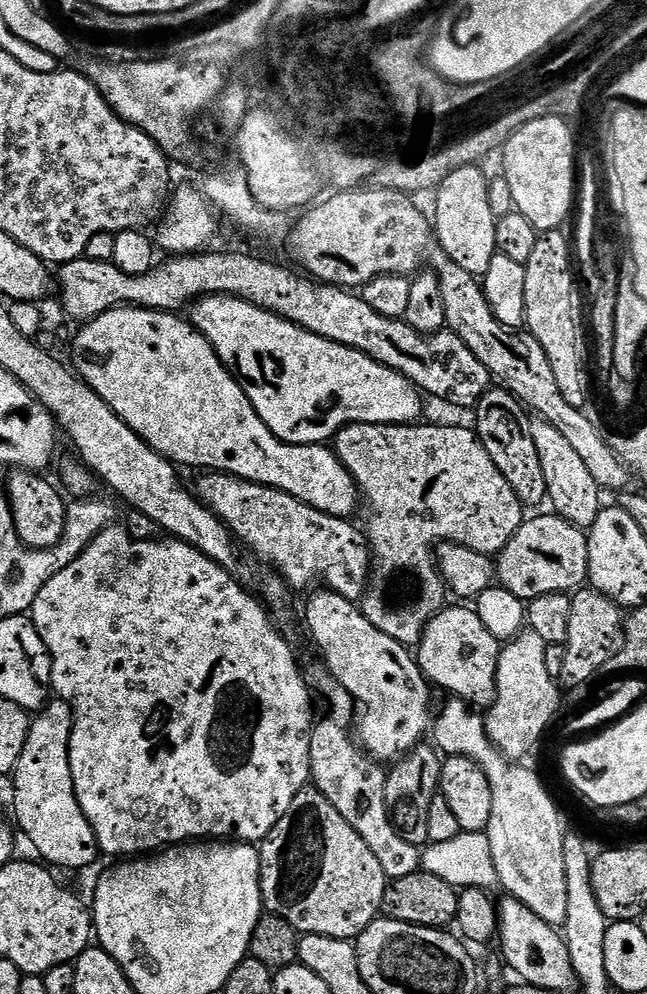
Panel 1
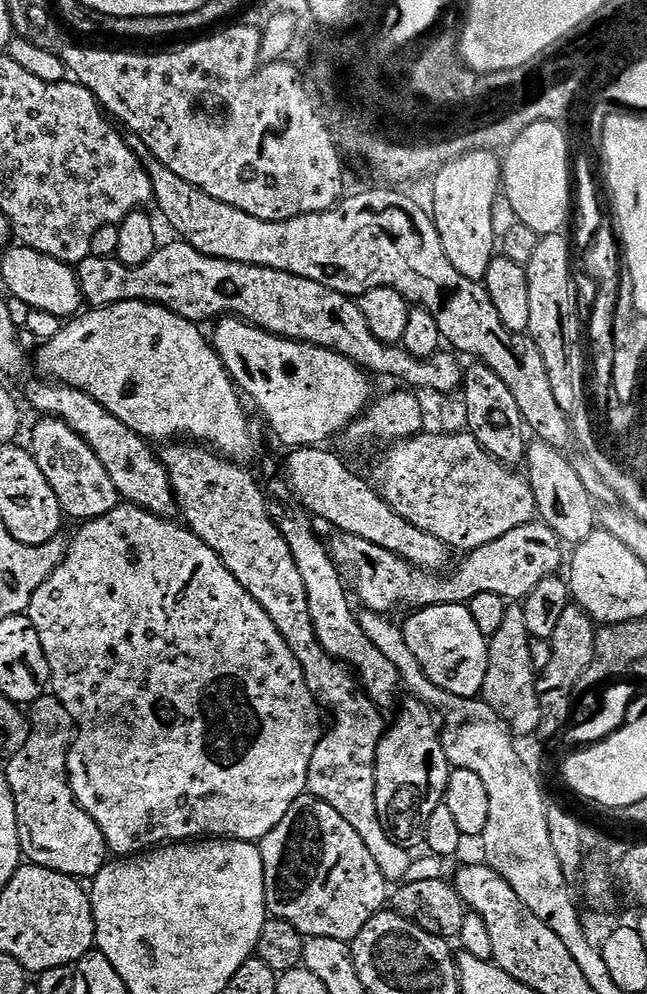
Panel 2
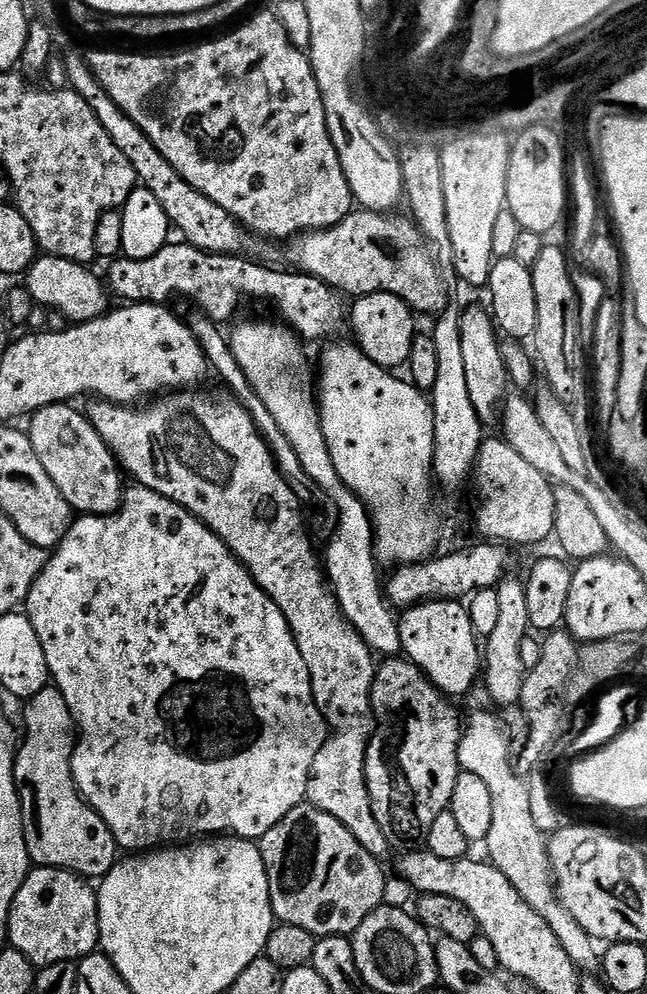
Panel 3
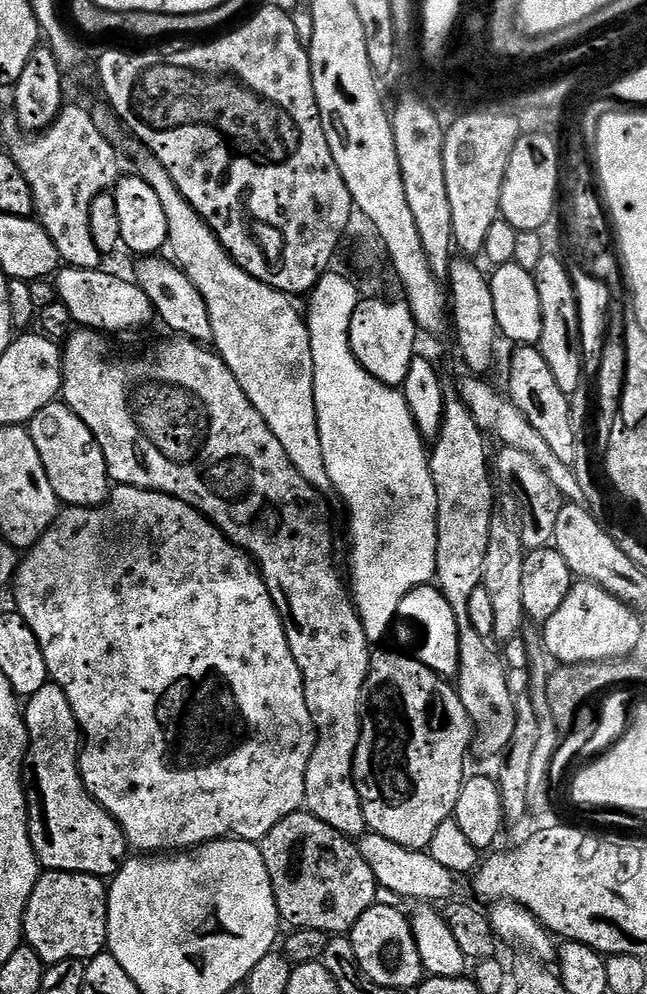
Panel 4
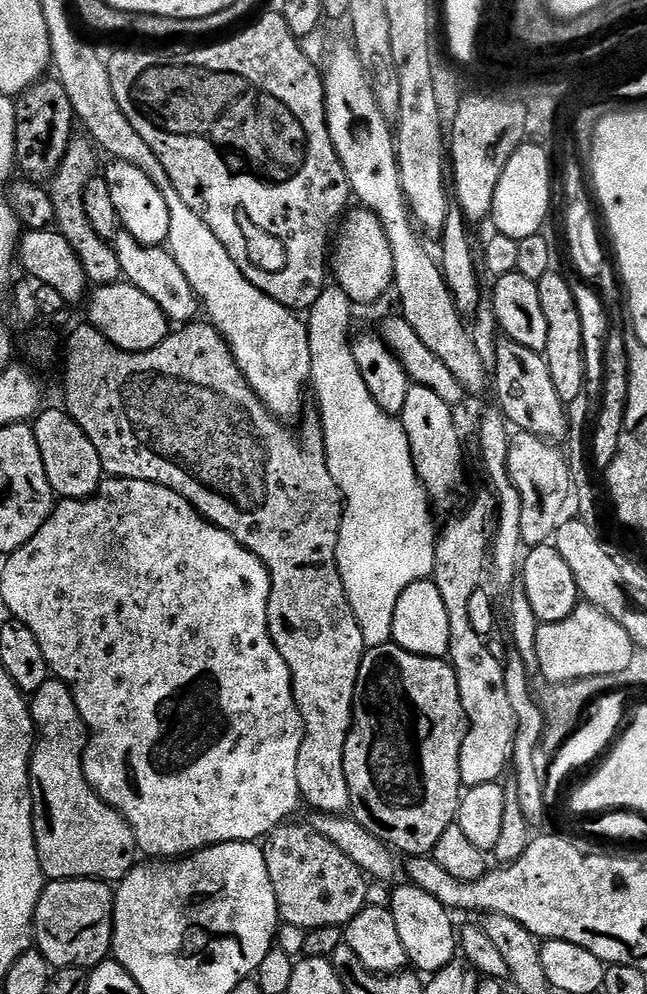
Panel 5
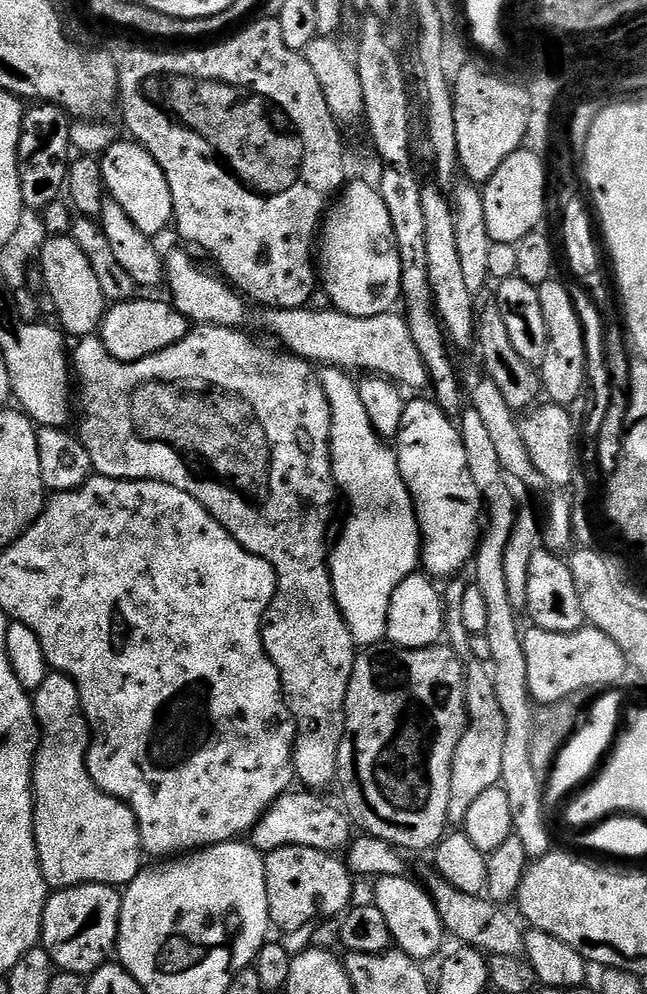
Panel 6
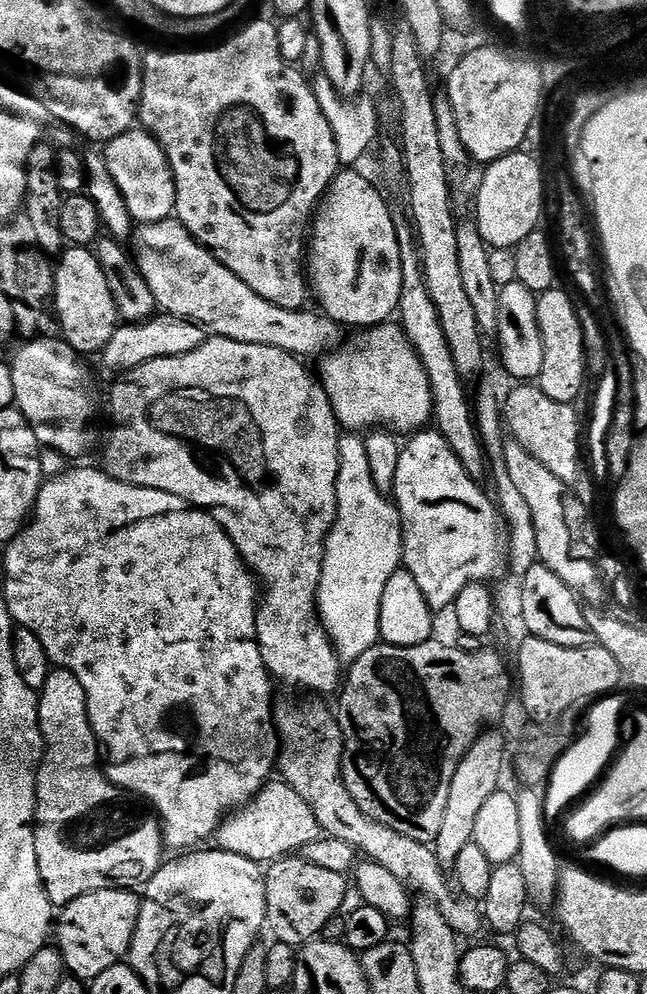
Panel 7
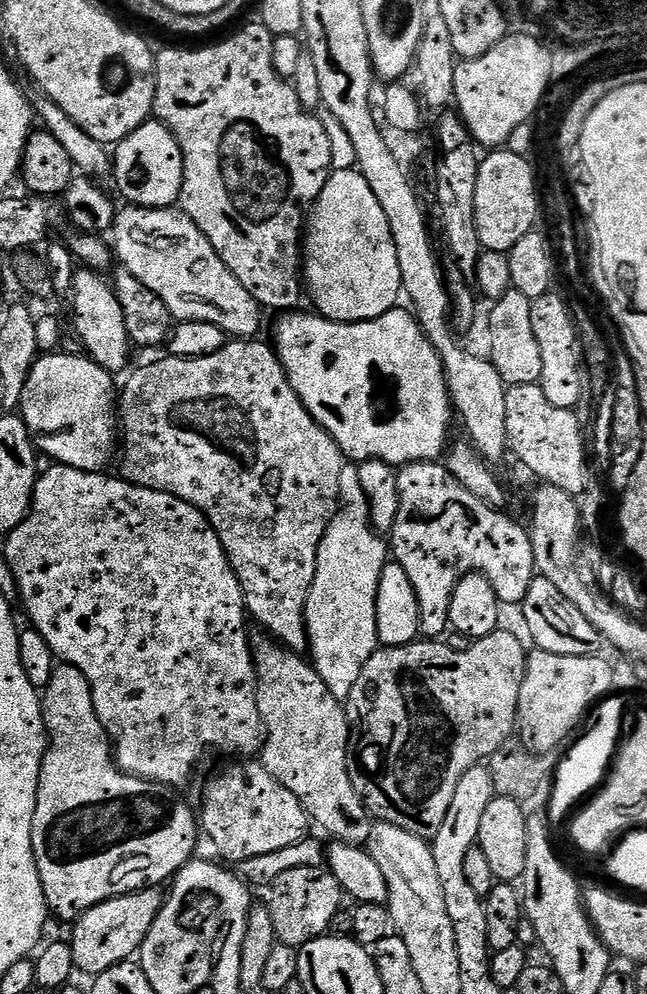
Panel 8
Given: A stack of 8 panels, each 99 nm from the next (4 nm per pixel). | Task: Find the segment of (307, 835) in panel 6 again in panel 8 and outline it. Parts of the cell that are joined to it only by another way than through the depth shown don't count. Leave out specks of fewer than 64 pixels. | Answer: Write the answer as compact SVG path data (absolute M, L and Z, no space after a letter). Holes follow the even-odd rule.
M258 760L247 761L244 766L234 766L214 777L206 786L204 804L200 809L200 826L208 834L223 861L239 864L261 854L270 854L285 846L297 844L307 837L310 821L305 808L296 795L291 794Z

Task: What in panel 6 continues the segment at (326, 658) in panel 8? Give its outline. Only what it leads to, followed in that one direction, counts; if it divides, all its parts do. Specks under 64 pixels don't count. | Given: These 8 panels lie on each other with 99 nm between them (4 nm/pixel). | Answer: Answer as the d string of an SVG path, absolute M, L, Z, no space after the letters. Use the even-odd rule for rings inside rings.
M321 367L318 375L332 411L332 478L343 499L344 496L348 499L348 521L344 524L344 533L337 544L335 541L330 552L334 598L356 645L370 648L374 644L385 643L390 598L394 598L394 590L398 590L398 586L402 586L402 582L406 582L406 578L421 567L420 527L412 499L398 470L396 453L389 445L388 448L384 445L387 444L385 437L374 430L366 414L366 406L362 406L357 381L352 381L353 377L345 369L337 367Z

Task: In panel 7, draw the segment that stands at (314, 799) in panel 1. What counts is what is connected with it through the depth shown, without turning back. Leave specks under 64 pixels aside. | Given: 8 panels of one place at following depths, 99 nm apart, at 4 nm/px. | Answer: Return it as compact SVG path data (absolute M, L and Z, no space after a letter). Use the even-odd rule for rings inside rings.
M296 854L273 860L267 865L264 878L264 919L267 931L272 931L271 939L278 944L293 946L303 946L309 940L317 939L322 926L326 926L330 918L337 916L349 885L349 881L342 874L333 874L331 870L314 866L314 862L306 862Z

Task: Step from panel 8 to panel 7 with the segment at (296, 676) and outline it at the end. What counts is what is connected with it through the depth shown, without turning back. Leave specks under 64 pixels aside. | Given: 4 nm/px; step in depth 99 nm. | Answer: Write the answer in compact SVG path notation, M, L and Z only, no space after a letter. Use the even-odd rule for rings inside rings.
M277 699L274 704L276 732L280 735L278 772L282 780L296 790L310 806L321 833L342 838L342 842L350 842L357 853L373 864L386 866L386 870L390 870L394 878L408 885L413 893L421 892L424 895L421 897L433 904L442 918L446 918L450 930L454 930L457 937L476 936L480 931L485 931L486 923L481 905L453 887L449 873L438 862L432 844L406 838L406 834L398 834L398 830L390 830L390 826L382 826L382 822L374 822L374 818L362 814L358 802L354 802L354 798L350 798L350 790L346 790L344 735L337 713L333 709L331 712L320 701L323 699L300 699L304 700Z

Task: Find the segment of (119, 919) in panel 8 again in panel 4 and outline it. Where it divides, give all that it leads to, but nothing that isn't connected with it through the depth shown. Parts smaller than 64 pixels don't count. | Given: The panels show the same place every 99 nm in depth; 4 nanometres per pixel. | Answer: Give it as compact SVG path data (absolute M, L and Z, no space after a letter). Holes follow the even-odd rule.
M45 871L38 878L34 894L30 894L30 902L24 911L24 940L27 947L44 959L45 965L63 960L93 960L105 951L108 942L108 889L105 881L90 874Z

